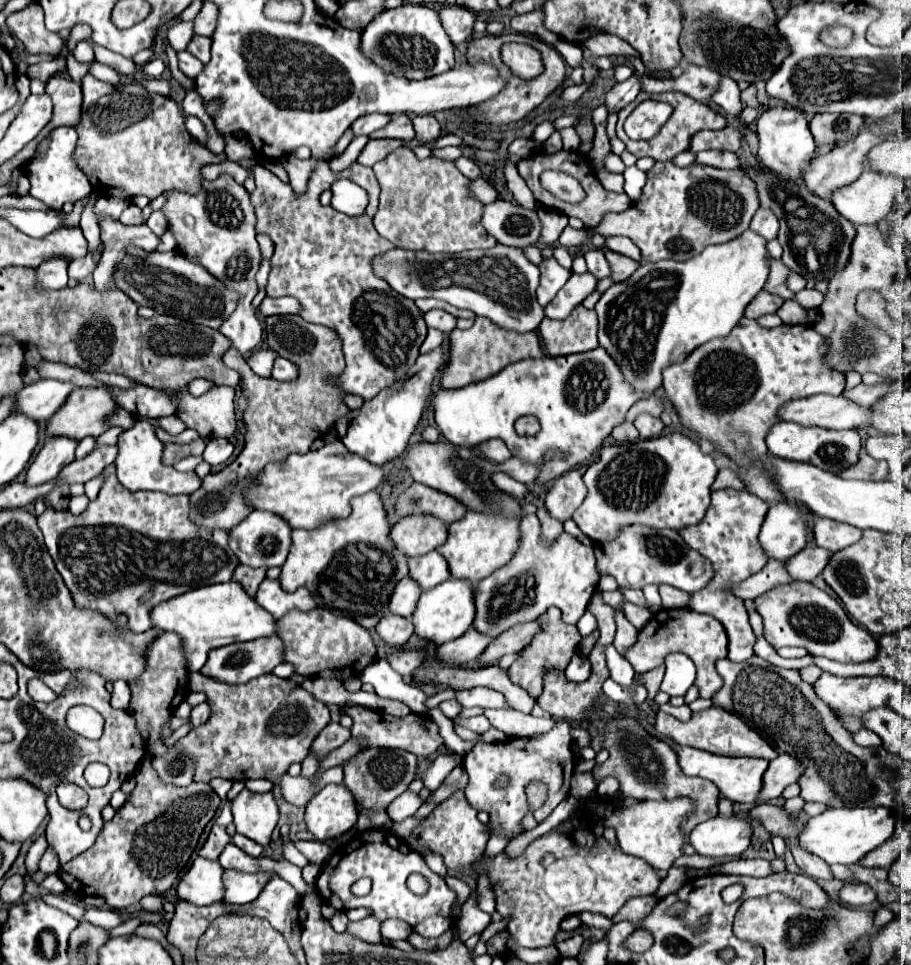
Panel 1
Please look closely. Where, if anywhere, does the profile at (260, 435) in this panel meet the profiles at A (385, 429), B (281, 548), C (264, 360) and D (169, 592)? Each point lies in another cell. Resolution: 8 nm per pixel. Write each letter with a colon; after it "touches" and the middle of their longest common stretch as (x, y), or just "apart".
A: touches (341, 418)
B: touches (241, 520)
C: touches (255, 372)
D: touches (199, 524)

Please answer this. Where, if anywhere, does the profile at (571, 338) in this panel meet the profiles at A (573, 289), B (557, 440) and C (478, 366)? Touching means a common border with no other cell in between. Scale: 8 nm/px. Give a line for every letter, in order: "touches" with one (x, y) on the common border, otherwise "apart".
A: touches (566, 317)
B: touches (572, 353)
C: touches (541, 343)

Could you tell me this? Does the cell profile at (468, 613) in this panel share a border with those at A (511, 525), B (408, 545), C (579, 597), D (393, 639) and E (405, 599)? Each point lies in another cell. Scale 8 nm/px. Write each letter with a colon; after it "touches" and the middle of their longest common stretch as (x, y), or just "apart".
A: touches (463, 578)
B: apart
C: touches (475, 604)
D: touches (412, 625)
E: touches (416, 604)

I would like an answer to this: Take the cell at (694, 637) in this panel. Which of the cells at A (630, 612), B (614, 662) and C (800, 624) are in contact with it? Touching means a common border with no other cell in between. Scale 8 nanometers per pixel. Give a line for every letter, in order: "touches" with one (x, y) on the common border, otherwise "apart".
A: touches (647, 624)
B: touches (630, 664)
C: apart

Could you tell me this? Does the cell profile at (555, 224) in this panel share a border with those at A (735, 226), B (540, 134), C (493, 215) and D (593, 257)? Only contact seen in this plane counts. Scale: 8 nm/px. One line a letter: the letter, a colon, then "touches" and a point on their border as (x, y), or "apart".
A: touches (561, 232)
B: apart
C: touches (541, 225)
D: apart

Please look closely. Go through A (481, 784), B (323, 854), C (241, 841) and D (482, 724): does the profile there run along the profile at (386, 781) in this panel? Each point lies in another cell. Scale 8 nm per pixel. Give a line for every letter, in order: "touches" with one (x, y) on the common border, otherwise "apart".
A: apart
B: apart
C: apart
D: apart

